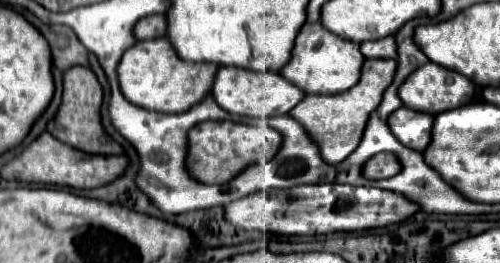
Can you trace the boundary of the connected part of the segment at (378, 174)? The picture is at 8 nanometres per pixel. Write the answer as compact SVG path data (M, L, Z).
M377 154L377 156L373 156L373 158L365 164L365 168L363 168L363 172L367 174L367 178L371 178L371 180L395 176L399 170L401 170L399 160L397 160L393 154Z

